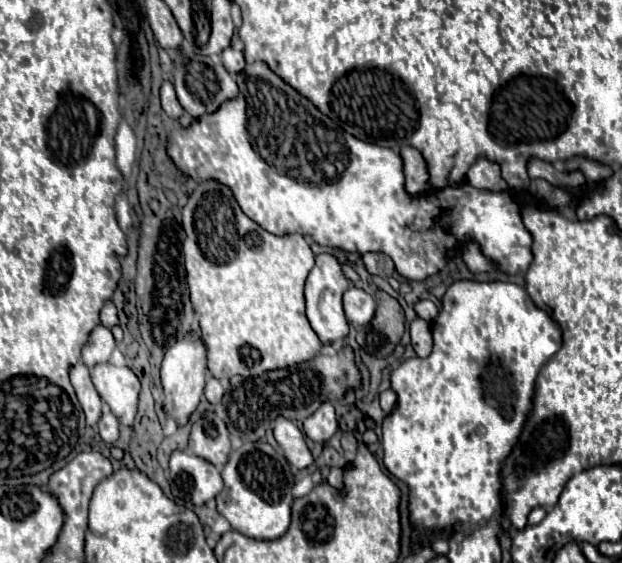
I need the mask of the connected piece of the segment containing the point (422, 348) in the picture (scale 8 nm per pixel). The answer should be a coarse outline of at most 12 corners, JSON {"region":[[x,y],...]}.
{"region":[[411,321],[411,341],[419,357],[433,349],[431,327]]}

